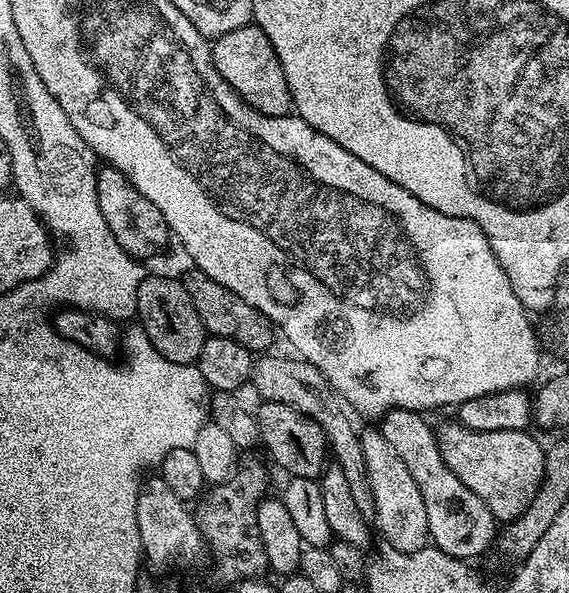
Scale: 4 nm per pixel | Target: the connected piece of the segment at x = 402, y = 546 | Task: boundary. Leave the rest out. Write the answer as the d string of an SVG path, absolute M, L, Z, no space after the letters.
M379 429L363 430L359 438L369 484L372 485L373 500L376 502L373 518L379 521L379 530L387 537L386 545L406 554L417 552L429 542L429 520L425 516L425 500L421 500L421 488L417 488L413 476L409 476L409 468L405 468L405 460L393 452L389 440L385 440Z

